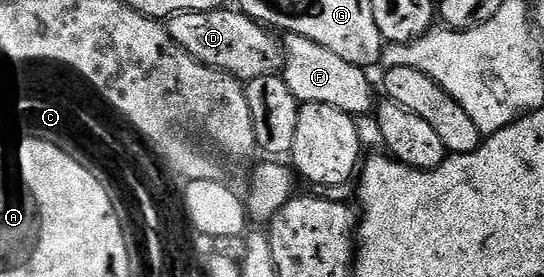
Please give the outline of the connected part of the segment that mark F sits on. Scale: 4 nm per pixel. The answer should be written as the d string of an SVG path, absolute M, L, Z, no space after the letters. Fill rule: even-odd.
M286 35L283 51L283 79L287 82L287 90L291 90L301 104L335 106L354 118L362 118L374 111L373 84L366 69L339 58L339 54L331 54L327 46L319 46L319 42L311 42L302 36Z

